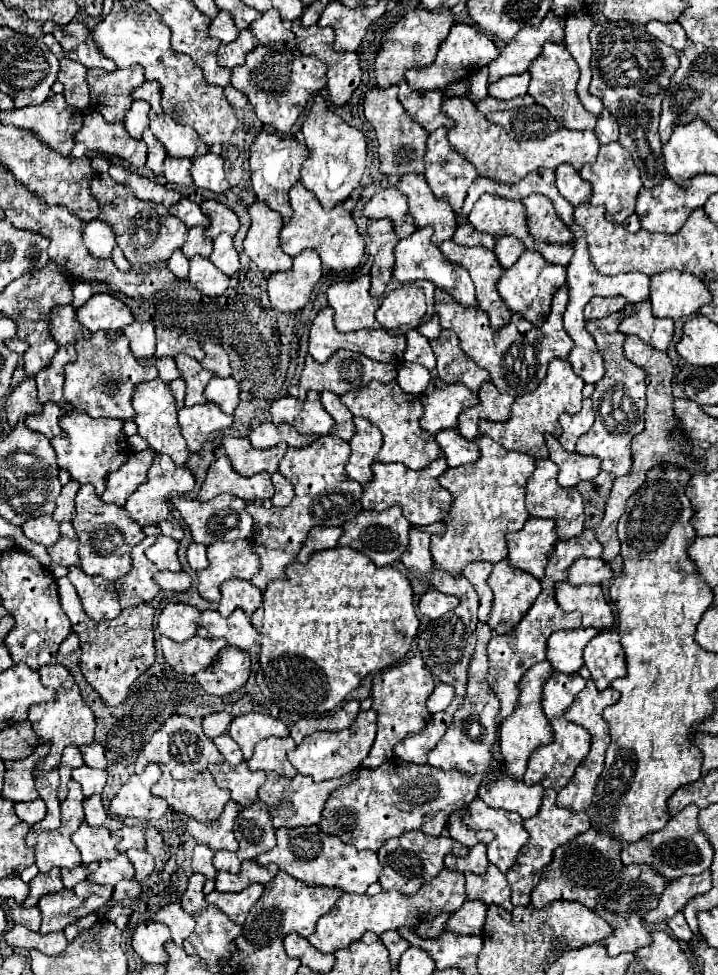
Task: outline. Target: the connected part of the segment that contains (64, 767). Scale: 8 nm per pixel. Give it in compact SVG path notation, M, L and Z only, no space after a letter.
M68 745L66 749L64 749L64 753L62 753L62 761L60 761L60 779L62 779L62 783L60 783L60 791L58 791L58 797L60 797L60 801L64 801L64 797L66 797L66 785L68 785L68 781L72 779L72 769L76 769L76 767L82 767L84 765L84 759L82 759L82 755L80 755L80 749L78 749L78 745Z

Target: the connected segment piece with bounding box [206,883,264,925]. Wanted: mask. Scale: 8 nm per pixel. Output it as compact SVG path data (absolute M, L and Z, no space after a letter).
M254 883L250 887L246 887L244 891L240 893L218 893L218 891L212 891L210 895L206 895L206 901L214 907L218 907L220 911L224 911L234 923L242 925L244 919L248 917L252 905L260 899L264 887Z

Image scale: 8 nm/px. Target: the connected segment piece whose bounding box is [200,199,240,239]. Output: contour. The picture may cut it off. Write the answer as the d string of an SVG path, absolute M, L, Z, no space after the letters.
M210 199L210 201L204 201L200 207L202 207L202 211L210 217L210 227L206 229L206 237L214 239L214 237L220 235L220 233L230 233L230 235L234 235L234 233L238 231L238 227L240 227L238 217L236 217L236 213L234 213L232 209L228 209L226 205Z

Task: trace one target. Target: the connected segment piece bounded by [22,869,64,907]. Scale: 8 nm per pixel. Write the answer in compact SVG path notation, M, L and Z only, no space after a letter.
M52 869L50 873L38 873L30 881L30 895L26 897L26 901L22 905L24 907L36 907L42 895L56 893L60 889L64 889L64 885L60 881L60 869Z

